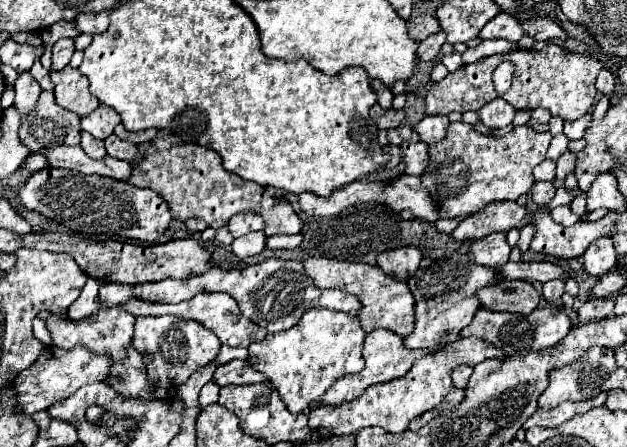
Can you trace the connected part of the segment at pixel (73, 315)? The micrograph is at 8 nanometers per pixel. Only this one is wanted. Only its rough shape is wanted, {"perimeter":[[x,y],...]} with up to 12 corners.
{"perimeter":[[89,278],[69,306],[71,320],[85,320],[101,308],[99,280]]}

